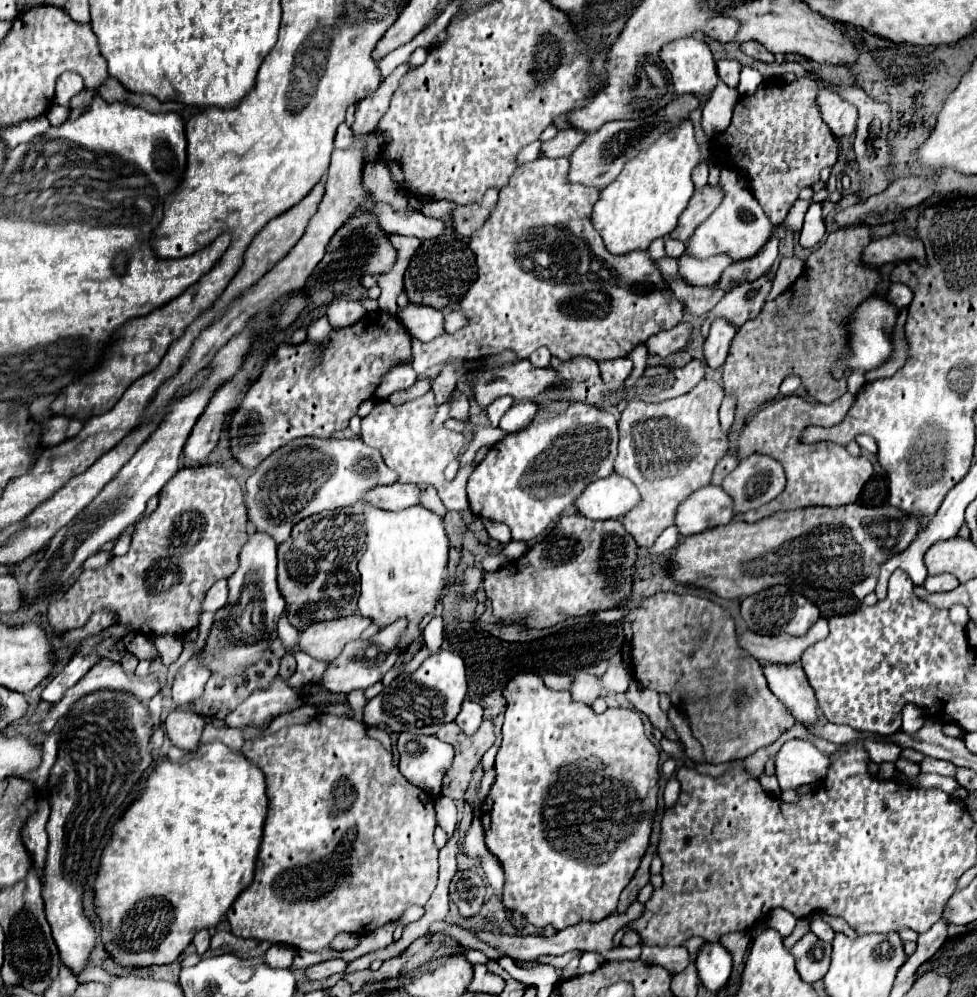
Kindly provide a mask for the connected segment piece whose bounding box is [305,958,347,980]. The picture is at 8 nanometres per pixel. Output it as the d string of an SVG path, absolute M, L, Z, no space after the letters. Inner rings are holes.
M325 960L325 962L321 962L321 964L315 964L315 966L311 966L311 968L307 968L305 970L305 978L307 980L319 980L319 978L327 978L327 976L331 976L331 974L335 974L335 972L341 972L341 970L345 970L345 962L343 960ZM337 962L339 964L343 964L343 968L337 968Z

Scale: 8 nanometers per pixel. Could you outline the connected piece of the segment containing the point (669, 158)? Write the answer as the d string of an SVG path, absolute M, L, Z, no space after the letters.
M691 120L665 132L653 146L625 162L621 174L603 190L591 210L591 222L603 236L611 254L625 254L631 250L647 250L657 238L673 232L681 212L687 208L695 186L691 172L703 154L703 146L695 142Z

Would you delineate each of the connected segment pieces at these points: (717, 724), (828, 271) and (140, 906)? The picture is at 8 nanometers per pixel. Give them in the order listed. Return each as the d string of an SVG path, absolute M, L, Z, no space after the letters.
M661 592L647 598L631 612L631 668L633 678L643 686L667 694L671 704L689 718L693 736L703 746L703 760L707 764L723 764L747 758L759 748L777 740L785 730L795 724L793 714L769 690L761 664L737 644L737 634L731 614L711 600L691 594Z
M849 226L849 228L839 228L837 232L831 232L825 240L823 246L819 246L805 262L803 274L793 282L791 288L787 288L779 298L773 302L765 304L759 316L753 320L745 322L739 332L735 334L729 356L725 362L723 370L723 386L727 394L737 396L737 412L735 412L735 424L733 426L743 426L745 416L749 416L753 410L757 410L761 404L767 404L777 398L779 384L789 376L797 374L803 380L803 386L807 388L809 396L823 404L831 404L837 398L841 398L847 392L847 380L835 380L831 378L831 364L837 362L843 356L843 350L847 346L847 330L843 326L845 316L849 316L863 300L875 294L877 284L881 280L879 270L865 266L861 262L861 252L863 248L871 242L869 228L867 226Z
M221 742L203 744L203 746L199 746L197 752L183 756L181 762L179 760L177 762L171 762L171 760L159 762L157 768L149 774L143 794L125 810L121 820L113 826L113 836L111 836L109 844L105 846L105 850L101 854L101 864L99 864L95 884L93 884L95 914L101 920L101 944L105 946L107 954L115 960L115 964L129 966L129 968L143 968L143 966L153 966L153 964L171 964L191 944L193 936L199 930L217 926L219 920L229 910L229 906L235 902L235 898L253 882L255 860L257 860L259 842L261 842L261 834L263 834L265 814L267 814L267 796L265 796L265 776L263 776L263 772L257 766L253 766L249 760L245 760L243 754L231 752Z

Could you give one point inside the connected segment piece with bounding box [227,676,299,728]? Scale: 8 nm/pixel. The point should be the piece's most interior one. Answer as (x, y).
(263, 705)

